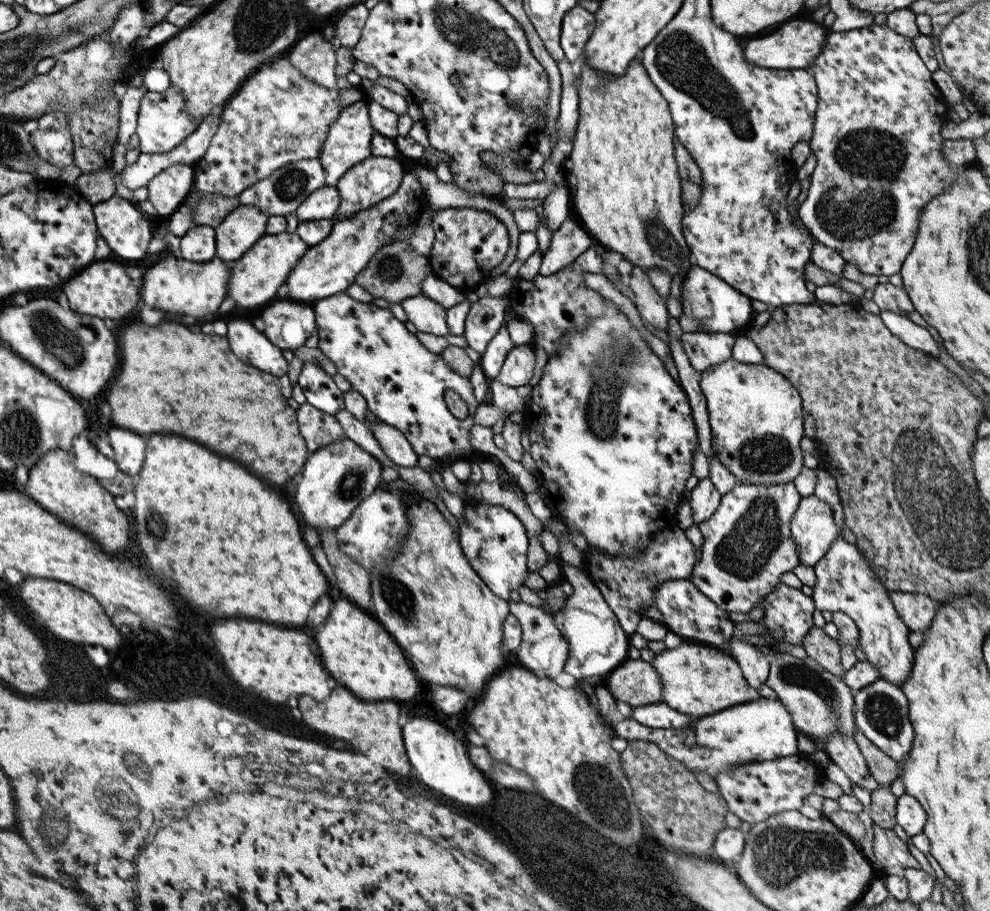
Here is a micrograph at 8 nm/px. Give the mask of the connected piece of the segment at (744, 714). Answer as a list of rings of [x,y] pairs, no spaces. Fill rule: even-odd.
[[[764,697],[734,705],[712,716],[699,718],[698,722],[681,729],[649,728],[636,722],[632,717],[622,718],[612,729],[616,736],[653,742],[668,756],[679,760],[686,768],[691,771],[707,772],[713,778],[728,767],[749,762],[776,760],[798,752],[797,729],[794,727],[788,709],[779,700]]]

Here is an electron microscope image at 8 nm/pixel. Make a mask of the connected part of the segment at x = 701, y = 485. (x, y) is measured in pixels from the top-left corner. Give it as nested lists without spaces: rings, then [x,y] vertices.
[[[709,477],[698,479],[691,490],[689,503],[693,510],[694,524],[702,524],[716,512],[722,495]]]

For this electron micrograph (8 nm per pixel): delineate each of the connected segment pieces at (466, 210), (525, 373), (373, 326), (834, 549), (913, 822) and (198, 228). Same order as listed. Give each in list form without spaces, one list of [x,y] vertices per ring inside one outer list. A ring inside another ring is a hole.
[[[474,207],[441,208],[435,211],[432,225],[435,242],[431,254],[428,256],[432,274],[465,295],[471,293],[480,283],[490,280],[490,270],[494,270],[504,260],[510,249],[506,225],[494,213],[486,210]]]
[[[531,344],[515,345],[505,358],[497,379],[510,388],[527,386],[534,376],[535,364],[535,349]]]
[[[346,291],[317,300],[312,307],[316,321],[315,332],[318,335],[317,347],[326,358],[334,362],[338,374],[352,384],[352,390],[366,399],[368,412],[373,412],[384,424],[397,428],[418,455],[424,454],[438,460],[444,456],[462,457],[473,449],[470,443],[470,428],[475,424],[476,409],[481,405],[476,401],[470,379],[454,372],[439,354],[430,352],[418,340],[415,330],[409,324],[396,319],[390,309],[378,307],[373,302],[358,302]],[[446,390],[453,390],[466,402],[466,418],[458,419],[450,413],[444,399]]]
[[[839,534],[837,539],[832,541],[825,557],[813,567],[817,582],[812,588],[814,594],[811,598],[816,610],[848,614],[858,626],[859,645],[863,648],[867,661],[878,669],[880,678],[901,688],[914,666],[916,650],[908,641],[908,628],[898,617],[886,586],[883,586],[874,569],[867,564],[858,545],[848,543]]]
[[[904,793],[894,798],[891,816],[898,826],[902,826],[910,837],[923,832],[927,819],[924,807],[910,794]]]
[[[193,225],[181,238],[183,259],[206,262],[216,257],[215,228],[208,225]]]

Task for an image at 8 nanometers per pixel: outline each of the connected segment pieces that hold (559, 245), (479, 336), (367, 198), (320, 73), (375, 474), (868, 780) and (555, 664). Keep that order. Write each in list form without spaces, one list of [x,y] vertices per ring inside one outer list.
[[[566,219],[552,233],[550,249],[542,256],[539,274],[551,275],[575,262],[580,254],[591,248],[594,239],[581,223]]]
[[[486,295],[471,303],[465,318],[463,335],[466,337],[467,344],[477,350],[480,355],[505,323],[506,308],[502,297]]]
[[[370,155],[368,158],[358,162],[352,166],[352,169],[338,182],[338,189],[341,203],[336,218],[348,218],[354,216],[358,211],[369,209],[371,206],[377,205],[381,200],[391,197],[398,187],[402,186],[402,178],[406,174],[407,169],[396,157],[378,157]]]
[[[310,33],[298,39],[288,50],[286,58],[310,81],[338,91],[335,68],[337,51],[322,34]]]
[[[351,439],[333,442],[308,456],[303,466],[302,480],[297,484],[298,488],[294,494],[294,504],[298,506],[298,512],[302,514],[306,524],[318,530],[318,533],[325,528],[337,529],[343,522],[346,522],[347,518],[350,518],[353,510],[382,484],[383,467],[372,454],[362,449]]]
[[[830,734],[825,742],[825,750],[830,762],[837,764],[852,783],[872,792],[879,787],[870,774],[867,762],[851,736],[846,734]]]
[[[509,599],[508,602],[510,613],[518,618],[522,627],[521,643],[516,651],[518,660],[525,669],[539,677],[554,679],[564,671],[569,657],[569,646],[560,629],[555,625],[553,615],[544,611],[541,606],[537,607],[522,600],[515,602]]]

